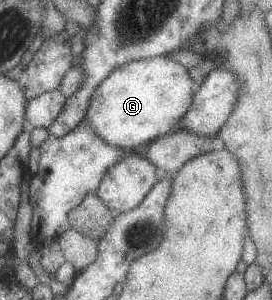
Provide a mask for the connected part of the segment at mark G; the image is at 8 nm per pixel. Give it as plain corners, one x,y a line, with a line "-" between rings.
171,56
134,61
111,73
97,89
87,120
111,145
134,151
142,143
150,144
181,128
193,109
197,92
192,69

